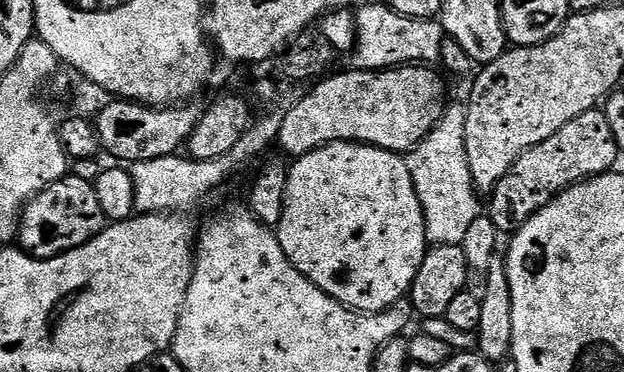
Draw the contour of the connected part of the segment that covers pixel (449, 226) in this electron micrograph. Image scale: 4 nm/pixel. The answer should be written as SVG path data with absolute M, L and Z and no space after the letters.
M449 104L430 135L407 154L406 160L414 191L418 191L422 203L429 242L432 245L463 245L466 230L474 224L474 219L482 216L481 194L470 175L470 163L466 159L465 106Z

